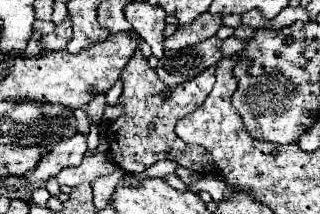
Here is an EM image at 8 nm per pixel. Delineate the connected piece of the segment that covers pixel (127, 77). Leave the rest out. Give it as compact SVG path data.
M137 50L133 58L127 62L127 66L121 70L123 94L119 96L119 104L125 106L125 112L107 126L107 142L109 142L109 152L113 160L127 172L143 172L151 164L165 158L175 158L181 166L191 168L199 174L213 172L213 166L209 166L211 164L209 152L197 144L181 142L179 136L175 134L177 120L193 112L205 102L215 82L213 78L215 78L215 68L207 68L195 78L191 78L187 84L177 86L167 98L163 90L163 82L159 82L155 70L149 68L147 60Z

